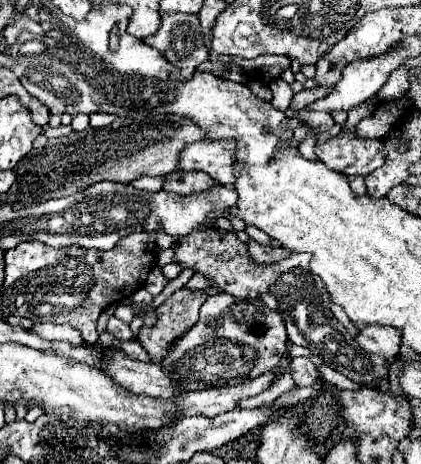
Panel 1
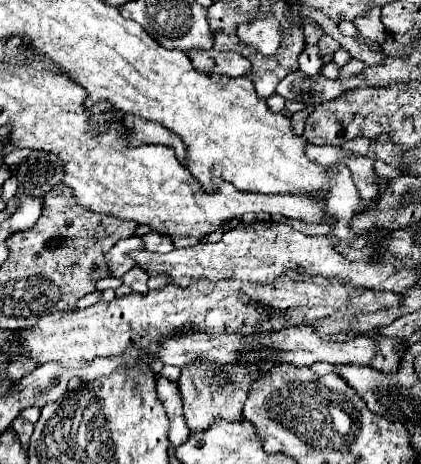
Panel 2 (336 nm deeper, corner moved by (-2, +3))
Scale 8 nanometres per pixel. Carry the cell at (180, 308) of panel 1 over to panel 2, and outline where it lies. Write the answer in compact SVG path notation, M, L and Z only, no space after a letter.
M195 361L193 365L187 365L181 369L181 377L179 377L179 391L181 391L181 399L183 399L183 415L185 415L185 421L189 425L191 431L195 429L207 429L207 425L211 425L211 421L215 421L215 417L223 417L223 419L229 419L229 421L237 421L241 419L241 407L243 407L243 401L247 399L247 393L249 393L249 387L243 387L239 385L239 375L245 375L247 371L243 367L225 367L223 371L219 369L217 373L211 373L209 367L211 367L213 361Z

